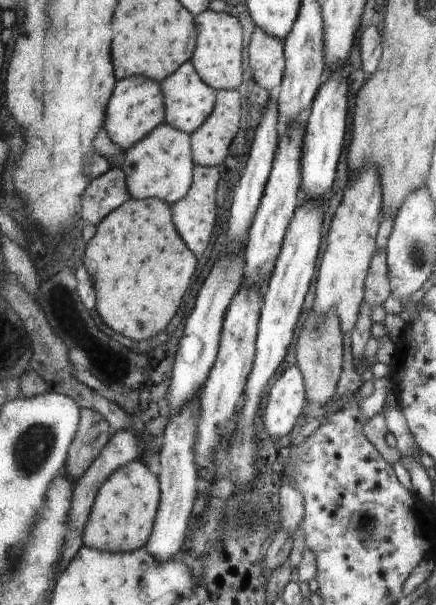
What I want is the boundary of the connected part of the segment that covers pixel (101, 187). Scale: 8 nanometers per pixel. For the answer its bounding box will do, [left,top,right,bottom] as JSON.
[82,167,132,226]

